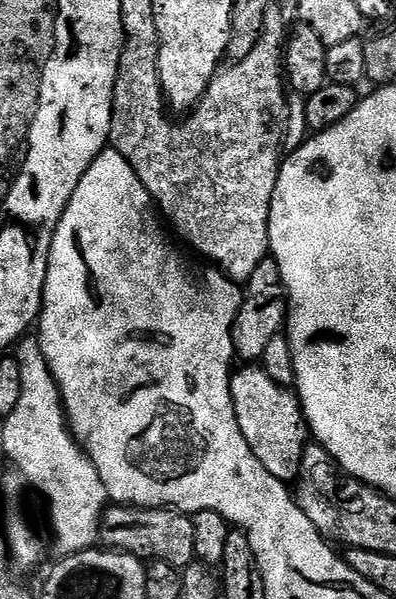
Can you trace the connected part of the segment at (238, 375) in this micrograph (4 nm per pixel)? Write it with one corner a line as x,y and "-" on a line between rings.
258,364
236,368
230,374
231,407
244,441
261,467
282,483
294,482
299,463
309,444
309,426
299,398
286,385
273,383

